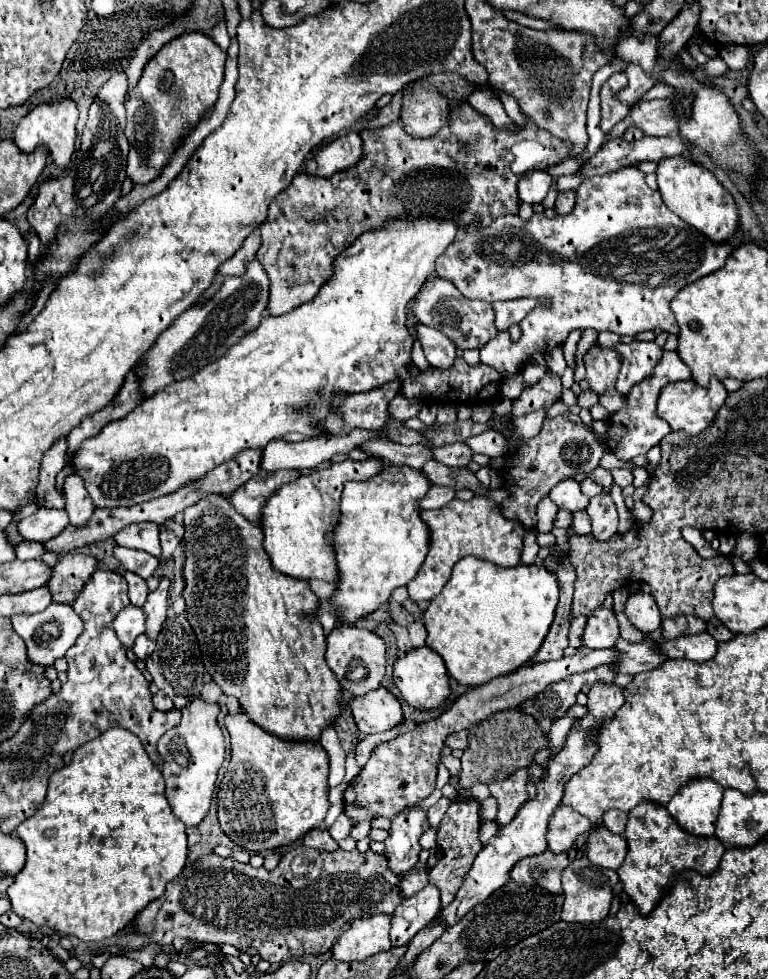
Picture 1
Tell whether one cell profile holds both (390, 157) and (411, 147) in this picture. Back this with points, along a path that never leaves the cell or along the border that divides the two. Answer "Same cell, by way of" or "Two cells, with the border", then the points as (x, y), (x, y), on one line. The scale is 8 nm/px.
Same cell, by way of (400, 154)

